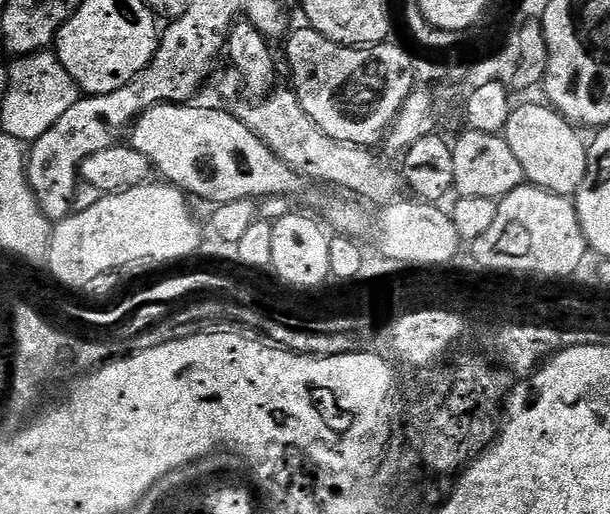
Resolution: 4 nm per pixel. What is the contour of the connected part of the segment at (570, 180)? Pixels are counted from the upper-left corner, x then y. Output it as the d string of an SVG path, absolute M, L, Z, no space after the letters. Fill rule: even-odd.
M546 103L541 104L511 108L504 130L506 142L508 147L512 147L512 155L516 155L516 163L520 163L523 178L529 184L538 185L561 197L573 198L586 178L587 142L582 142L583 134L557 109Z

